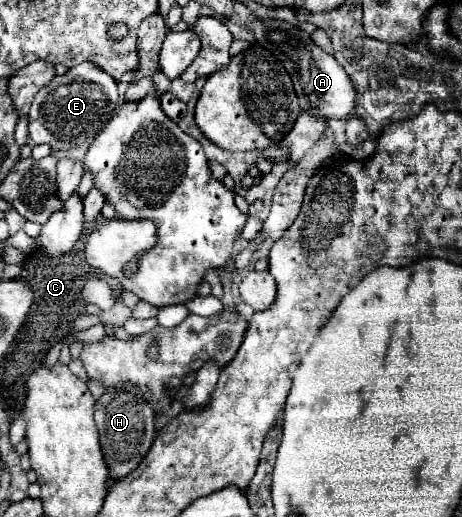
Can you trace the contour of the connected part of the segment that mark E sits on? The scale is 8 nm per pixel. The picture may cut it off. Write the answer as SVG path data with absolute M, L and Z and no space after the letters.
M83 62L79 66L73 66L67 74L55 76L53 82L45 88L41 88L33 100L31 112L29 112L29 138L33 144L49 144L53 150L69 150L73 146L83 144L87 138L93 138L103 130L103 126L113 118L117 110L117 82L99 70L91 62Z

